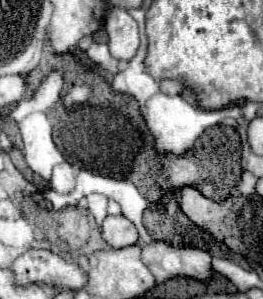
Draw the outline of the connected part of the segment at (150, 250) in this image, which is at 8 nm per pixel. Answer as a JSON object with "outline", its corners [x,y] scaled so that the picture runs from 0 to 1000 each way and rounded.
{"outline":[[[586,806],[540,826],[540,873],[593,926],[593,946],[624,946],[654,926],[730,926],[753,940],[791,940],[806,906],[806,860],[768,833],[654,826],[624,806]]]}

